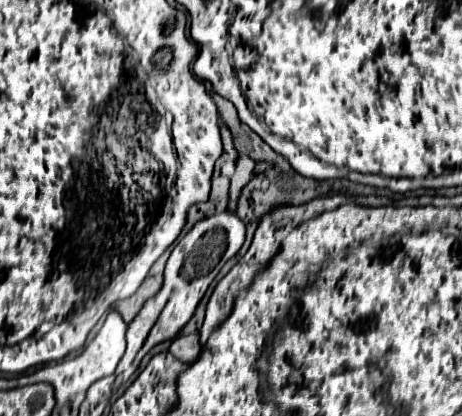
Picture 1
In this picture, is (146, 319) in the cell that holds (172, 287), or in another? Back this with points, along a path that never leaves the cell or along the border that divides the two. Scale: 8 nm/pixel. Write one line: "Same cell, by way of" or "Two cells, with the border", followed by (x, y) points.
Same cell, by way of (161, 302)

